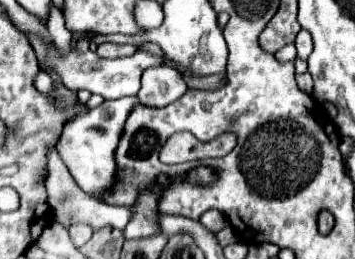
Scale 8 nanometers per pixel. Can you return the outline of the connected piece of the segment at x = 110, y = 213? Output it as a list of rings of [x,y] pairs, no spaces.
[[[56,151],[50,153],[48,157],[48,181],[46,181],[46,189],[48,189],[48,199],[50,199],[50,207],[54,211],[54,221],[62,223],[64,227],[82,223],[82,225],[90,225],[92,229],[102,229],[102,227],[116,227],[116,229],[124,229],[124,225],[130,221],[132,211],[126,207],[114,207],[114,205],[106,205],[102,201],[96,201],[94,197],[90,197],[88,193],[84,193],[76,181],[70,177],[70,171],[66,169],[66,165],[62,163],[62,159],[58,157]]]

